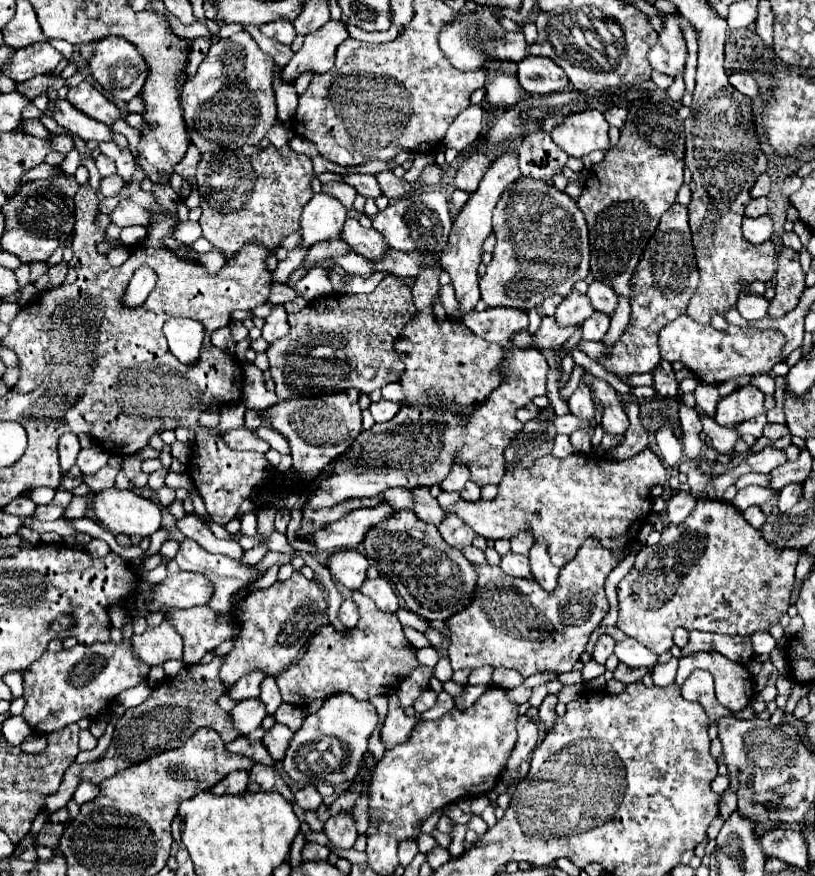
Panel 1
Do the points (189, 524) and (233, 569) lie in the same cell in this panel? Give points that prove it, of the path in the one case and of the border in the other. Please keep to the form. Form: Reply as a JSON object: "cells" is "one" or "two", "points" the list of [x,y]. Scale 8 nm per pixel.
{"cells":"two","points":[[187,538],[194,540],[207,552],[214,555],[223,555],[233,558],[233,560],[239,560]]}

